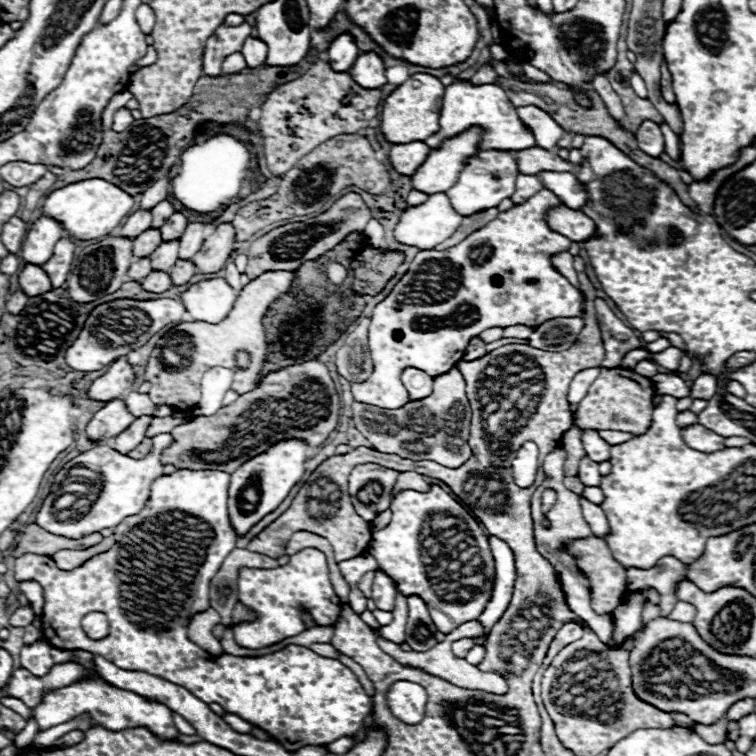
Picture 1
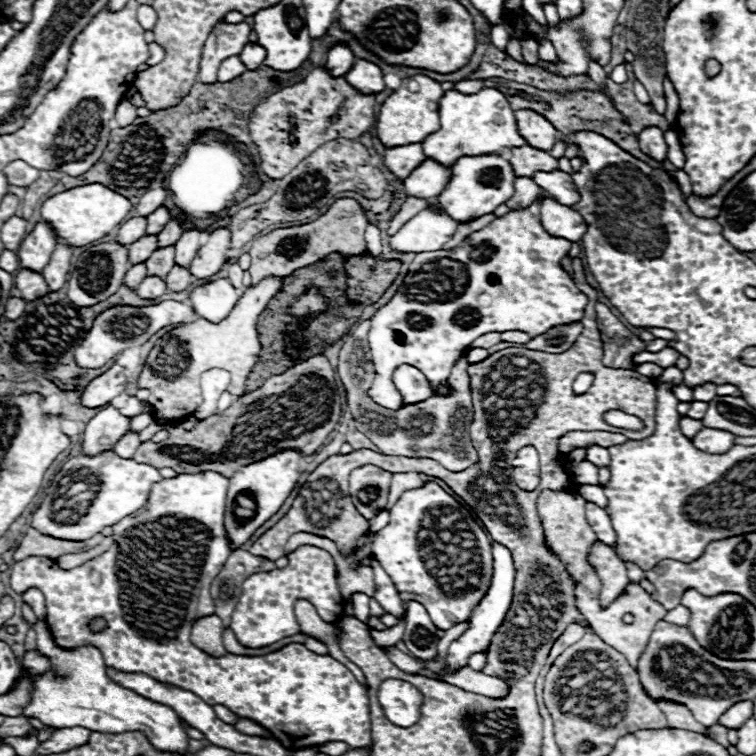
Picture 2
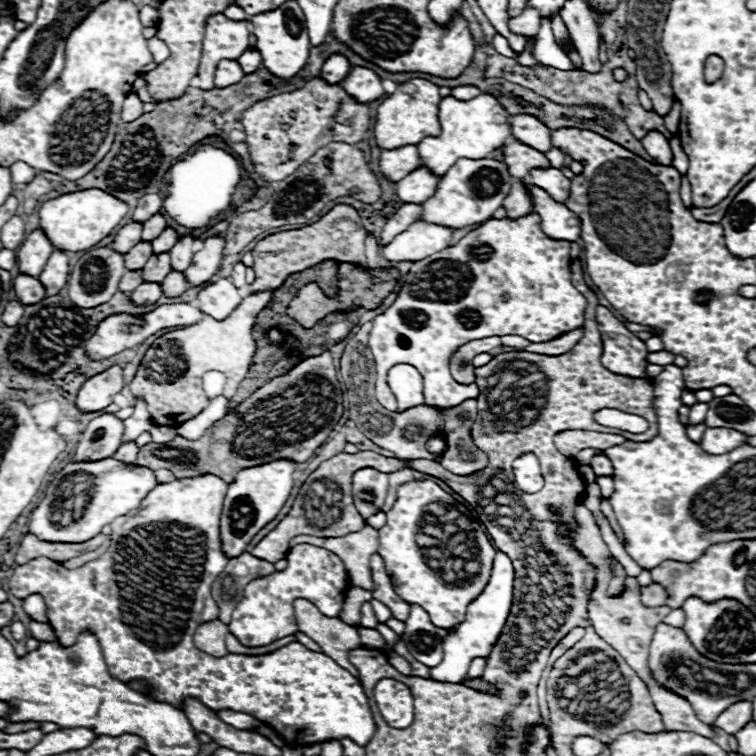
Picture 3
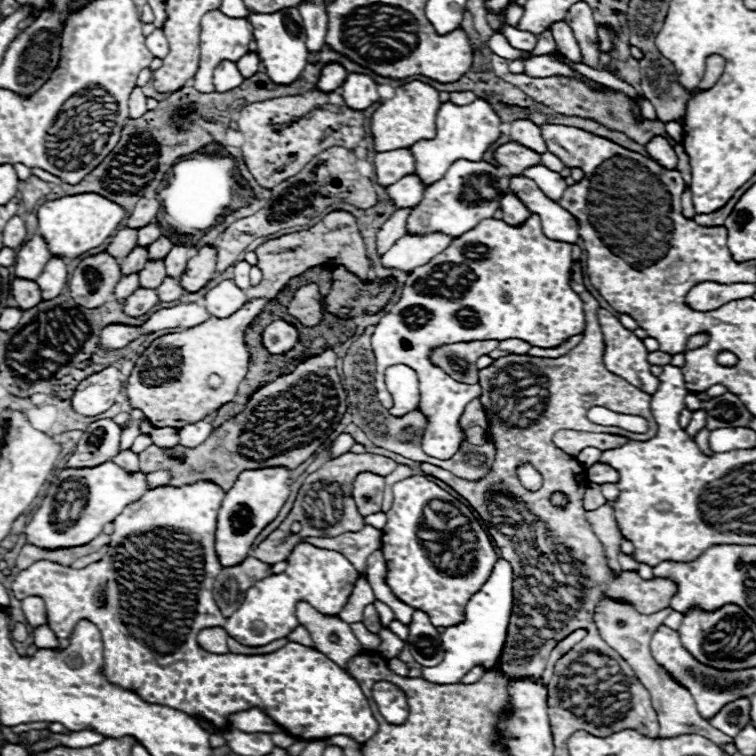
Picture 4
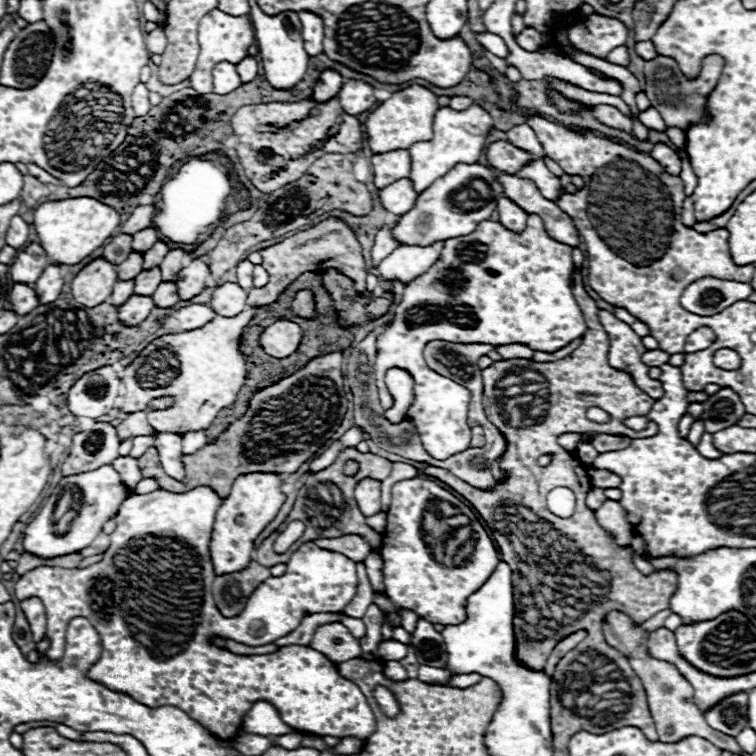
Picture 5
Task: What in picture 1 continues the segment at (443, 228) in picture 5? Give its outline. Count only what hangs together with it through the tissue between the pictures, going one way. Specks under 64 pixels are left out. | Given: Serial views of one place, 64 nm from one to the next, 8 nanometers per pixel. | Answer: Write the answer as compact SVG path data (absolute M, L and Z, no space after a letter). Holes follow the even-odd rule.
M482 150L460 170L456 184L446 194L454 210L460 212L462 216L468 216L478 210L494 208L504 198L510 198L514 192L516 176L518 176L518 162L512 154L502 152L502 150Z

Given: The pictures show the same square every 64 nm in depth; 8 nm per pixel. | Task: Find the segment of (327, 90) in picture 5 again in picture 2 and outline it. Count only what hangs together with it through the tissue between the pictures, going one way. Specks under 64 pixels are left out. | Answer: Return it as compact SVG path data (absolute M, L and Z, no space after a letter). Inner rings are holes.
M338 42L332 50L328 50L328 62L324 64L332 76L344 76L352 64L354 64L354 54L352 50L344 44L344 42Z

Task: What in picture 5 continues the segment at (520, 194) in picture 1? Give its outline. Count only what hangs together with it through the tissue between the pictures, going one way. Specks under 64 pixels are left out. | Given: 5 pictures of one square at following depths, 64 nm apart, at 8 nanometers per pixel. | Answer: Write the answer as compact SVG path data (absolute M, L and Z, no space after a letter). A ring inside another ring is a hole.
M506 196L498 204L498 214L500 214L500 224L504 224L512 232L522 232L526 226L528 212L524 212L518 204L508 200Z

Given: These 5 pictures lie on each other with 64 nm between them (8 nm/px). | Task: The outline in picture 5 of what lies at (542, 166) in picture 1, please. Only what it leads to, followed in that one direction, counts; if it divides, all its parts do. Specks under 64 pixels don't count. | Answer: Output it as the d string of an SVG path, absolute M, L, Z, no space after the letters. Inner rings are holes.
M494 142L486 150L486 158L488 158L492 168L516 174L534 156L530 152L526 152L526 150L522 150L522 148L516 148L510 142Z

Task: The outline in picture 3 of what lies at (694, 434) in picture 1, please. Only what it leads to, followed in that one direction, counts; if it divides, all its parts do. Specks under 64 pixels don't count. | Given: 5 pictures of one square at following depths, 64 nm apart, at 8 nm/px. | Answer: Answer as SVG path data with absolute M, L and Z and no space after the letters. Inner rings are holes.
M706 428L704 436L700 440L700 448L706 450L708 454L724 454L724 452L730 452L730 450L742 446L744 440L746 440L746 436L736 430Z

